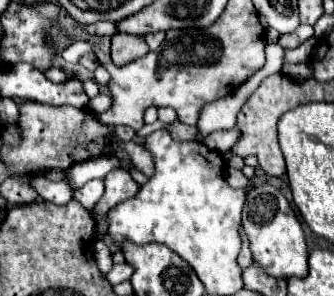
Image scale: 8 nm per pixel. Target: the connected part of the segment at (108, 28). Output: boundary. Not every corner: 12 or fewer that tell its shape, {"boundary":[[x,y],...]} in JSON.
{"boundary":[[94,23],[86,29],[92,35],[118,33],[116,23]]}

